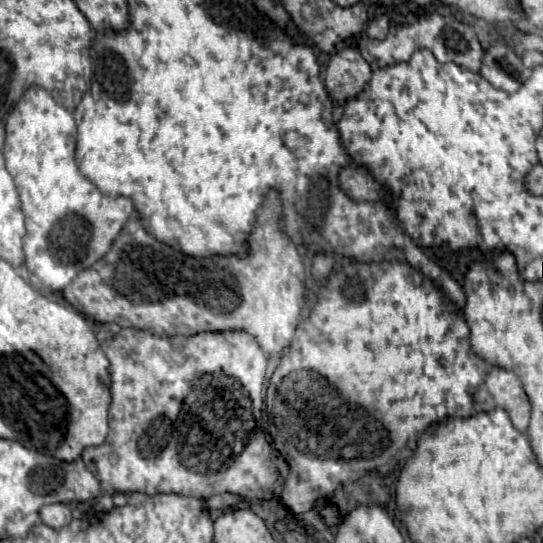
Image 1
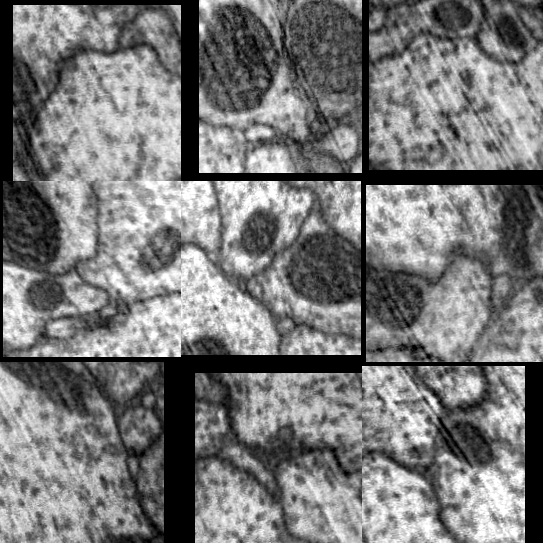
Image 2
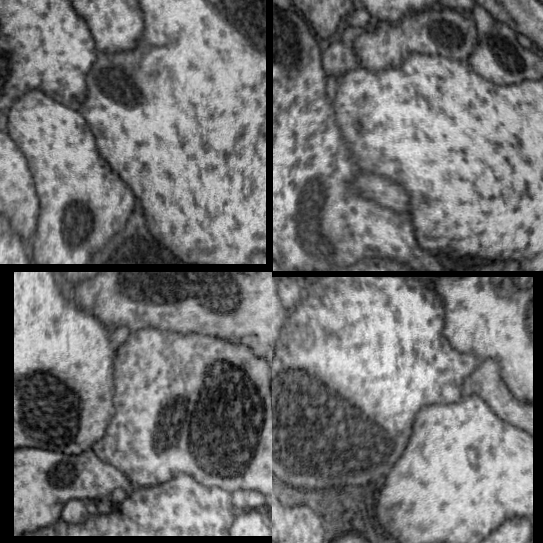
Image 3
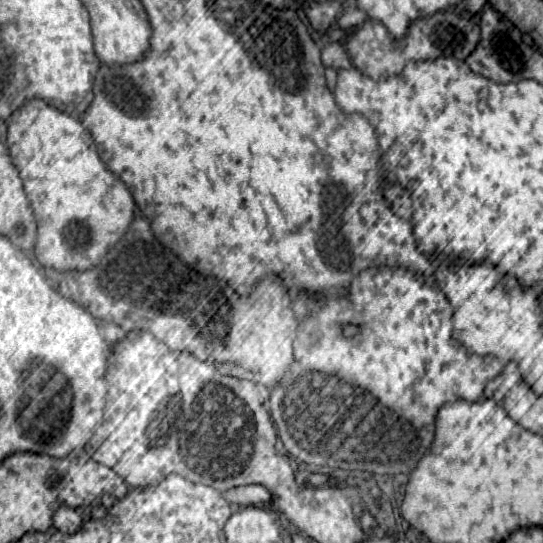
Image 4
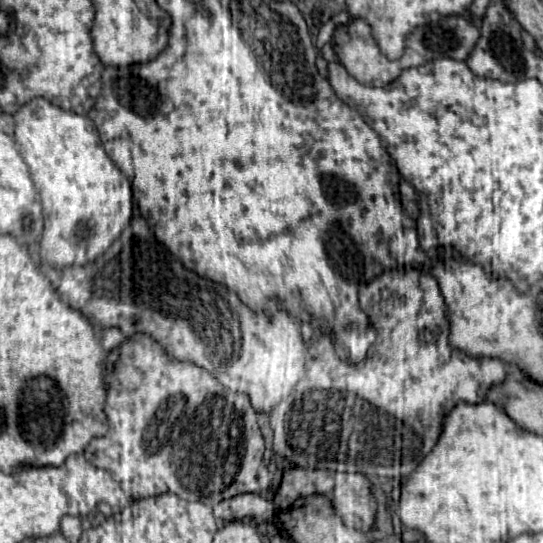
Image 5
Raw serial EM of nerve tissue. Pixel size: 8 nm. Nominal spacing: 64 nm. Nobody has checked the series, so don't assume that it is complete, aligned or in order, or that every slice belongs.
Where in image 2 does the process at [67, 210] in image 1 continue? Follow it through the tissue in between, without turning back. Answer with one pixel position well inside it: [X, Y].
[262, 217]

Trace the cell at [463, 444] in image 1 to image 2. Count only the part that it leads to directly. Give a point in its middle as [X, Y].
[121, 126]

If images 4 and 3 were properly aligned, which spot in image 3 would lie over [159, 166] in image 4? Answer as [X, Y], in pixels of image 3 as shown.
[156, 163]

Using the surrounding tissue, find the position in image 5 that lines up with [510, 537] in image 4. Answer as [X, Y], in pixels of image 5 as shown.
[512, 542]

